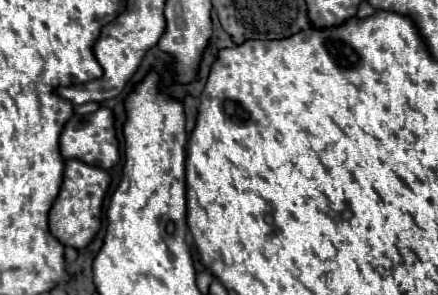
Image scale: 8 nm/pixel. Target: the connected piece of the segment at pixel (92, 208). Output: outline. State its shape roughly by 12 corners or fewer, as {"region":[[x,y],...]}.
{"region":[[68,159],[50,233],[74,249],[102,227],[110,175]]}

